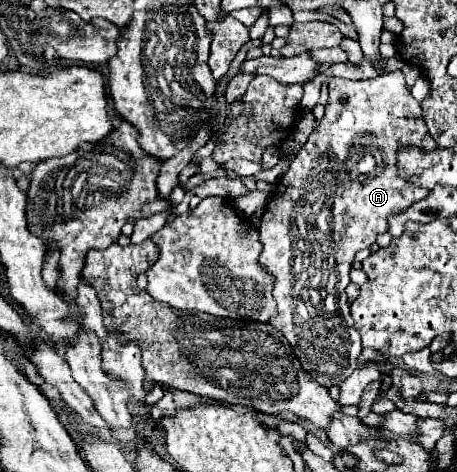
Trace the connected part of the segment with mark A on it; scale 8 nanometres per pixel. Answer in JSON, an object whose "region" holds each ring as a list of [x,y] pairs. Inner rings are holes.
{"region":[[[401,71],[363,81],[331,79],[325,117],[321,125],[309,135],[307,143],[299,149],[299,153],[291,161],[289,171],[279,179],[265,207],[265,215],[259,227],[259,239],[263,243],[259,265],[275,277],[273,297],[277,301],[277,315],[271,317],[269,323],[287,337],[303,369],[327,389],[331,385],[339,387],[357,369],[357,361],[363,351],[361,337],[353,327],[349,315],[345,293],[345,287],[351,283],[349,273],[353,269],[351,263],[355,259],[355,253],[367,249],[371,243],[375,243],[375,237],[379,233],[387,231],[391,215],[425,197],[423,189],[415,187],[395,173],[397,141],[415,143],[423,149],[437,147],[427,133],[421,105],[417,99],[413,99]],[[309,307],[313,317],[311,331],[315,333],[315,343],[319,343],[323,349],[309,349]]]}

